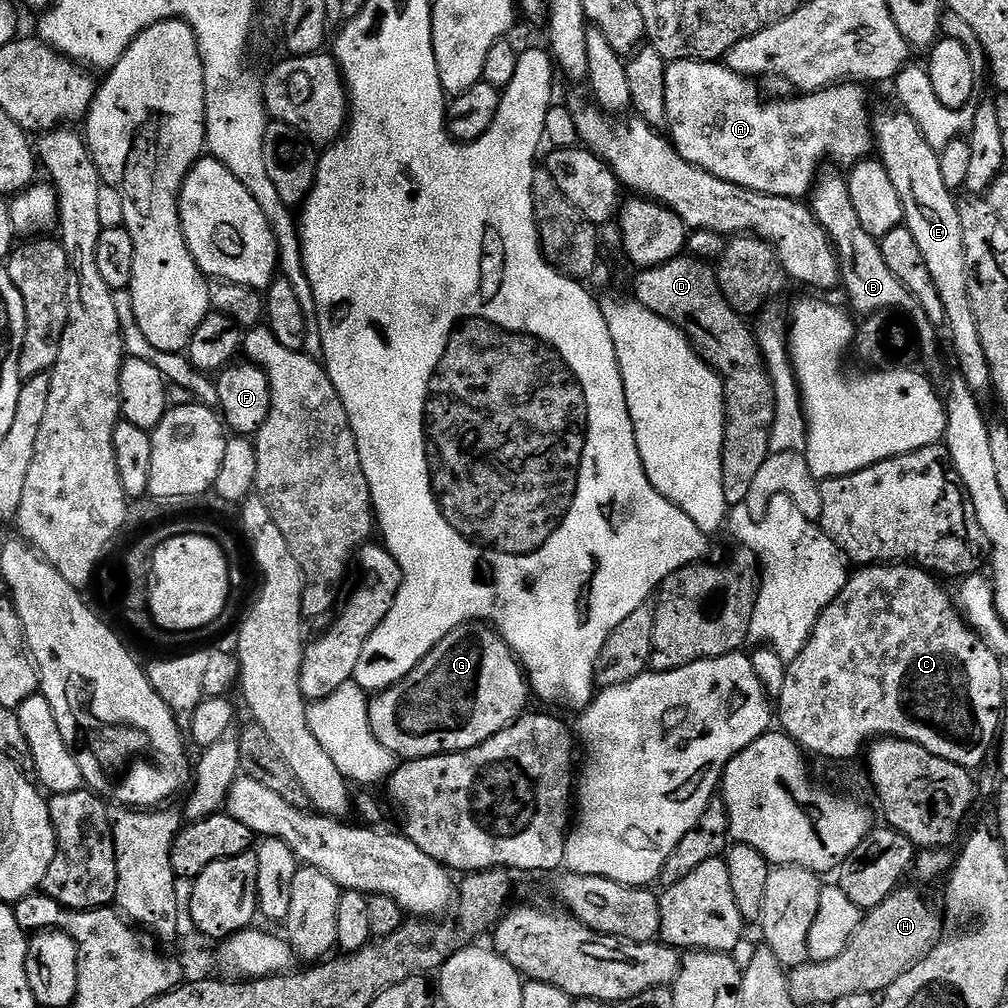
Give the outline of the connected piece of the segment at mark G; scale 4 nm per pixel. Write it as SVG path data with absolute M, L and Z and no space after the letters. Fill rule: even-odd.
M473 622L454 629L442 642L426 654L426 658L402 682L384 692L377 692L369 699L368 717L382 746L401 761L421 760L427 756L441 756L444 752L465 752L494 734L509 728L525 715L524 708L530 701L530 685L524 665L516 659L512 648L491 624Z

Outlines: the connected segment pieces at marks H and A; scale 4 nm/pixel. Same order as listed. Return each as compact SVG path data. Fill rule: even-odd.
M908 887L897 888L888 895L886 902L867 909L854 938L850 938L850 946L846 946L846 950L842 950L838 958L830 958L830 962L818 962L817 964L809 962L788 972L790 994L796 999L797 1005L835 1006L838 998L846 998L850 994L883 994L891 984L898 982L898 978L902 978L902 974L906 974L906 970L910 970L919 960L926 958L926 954L932 950L942 936L940 916L936 913L935 906L918 889Z
M674 60L668 64L664 75L666 78L666 114L668 115L667 131L670 139L682 158L726 182L734 182L743 188L749 188L755 192L761 192L767 196L787 196L789 198L804 198L811 193L822 169L825 167L824 159L829 156L833 165L844 170L851 170L859 160L871 157L874 152L874 112L868 109L868 96L863 92L861 85L856 82L841 82L831 84L829 88L823 88L820 92L809 92L797 95L796 100L772 100L767 104L760 97L760 92L755 88L753 81L747 76L740 76L734 70L730 70L723 63L709 62L707 60Z

